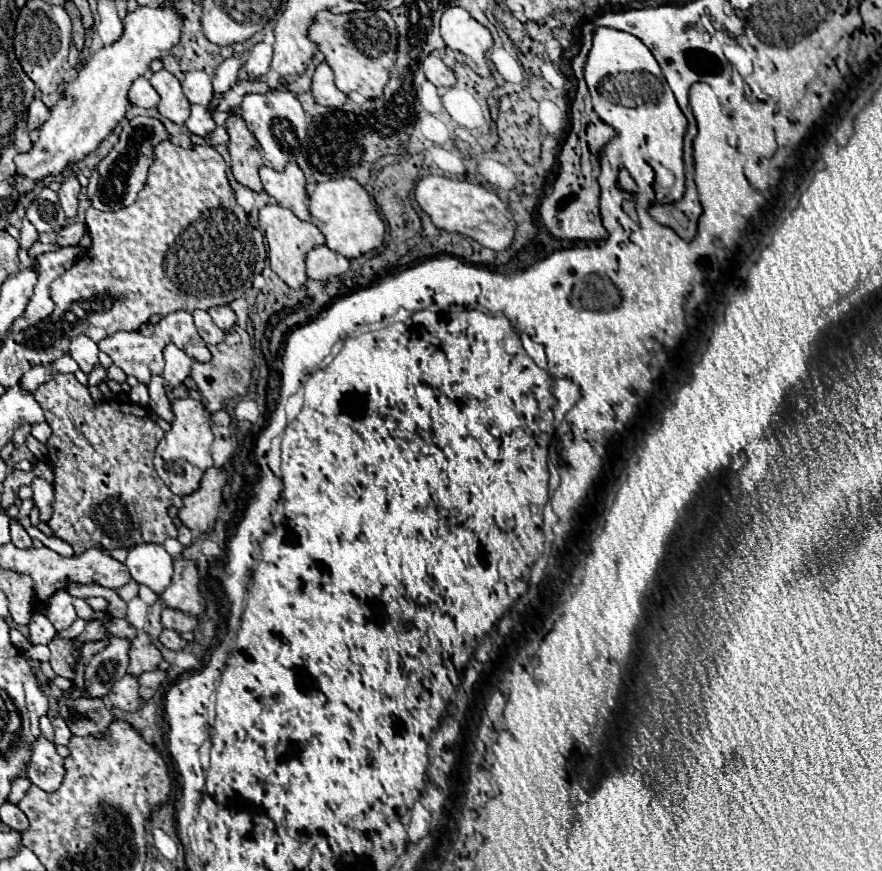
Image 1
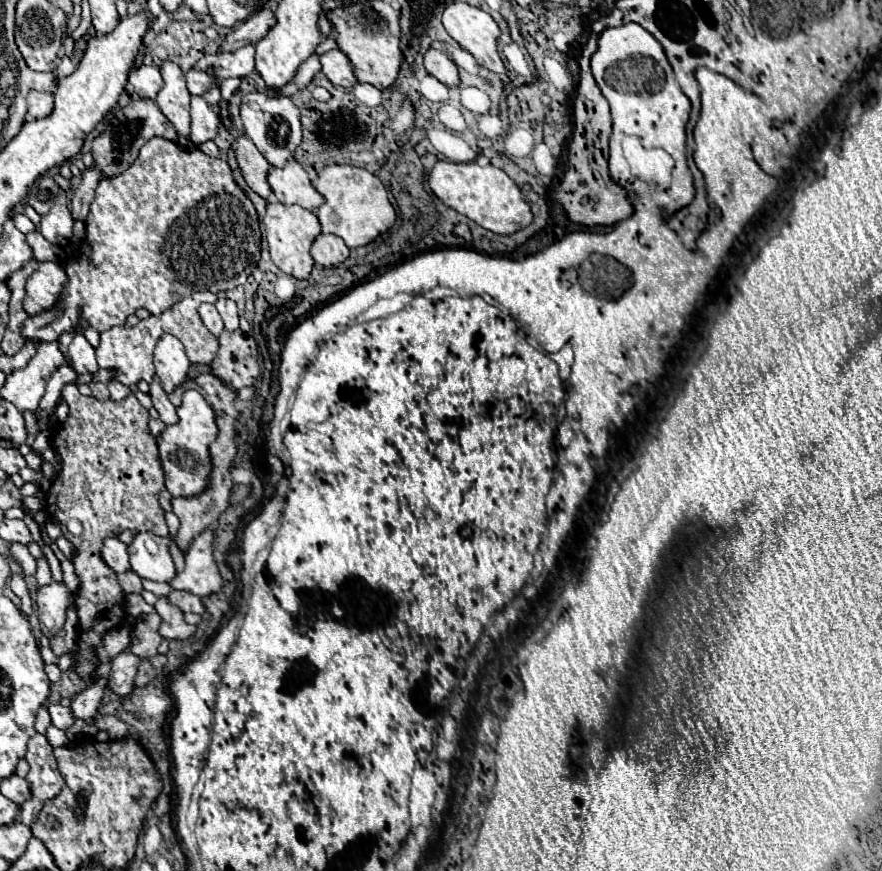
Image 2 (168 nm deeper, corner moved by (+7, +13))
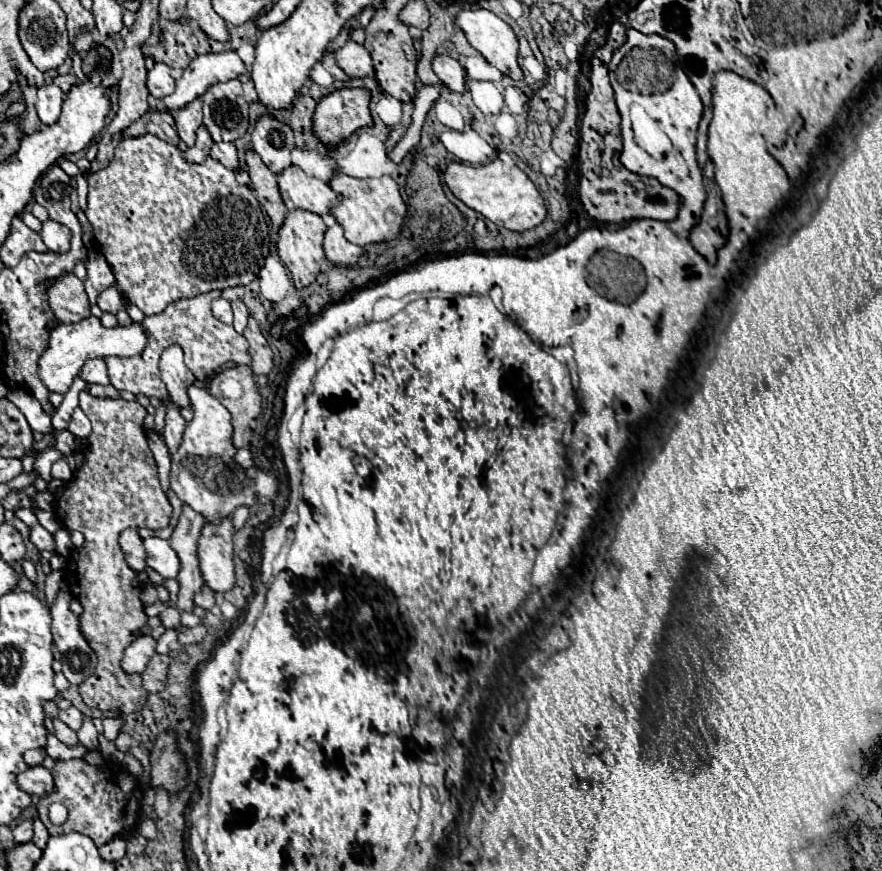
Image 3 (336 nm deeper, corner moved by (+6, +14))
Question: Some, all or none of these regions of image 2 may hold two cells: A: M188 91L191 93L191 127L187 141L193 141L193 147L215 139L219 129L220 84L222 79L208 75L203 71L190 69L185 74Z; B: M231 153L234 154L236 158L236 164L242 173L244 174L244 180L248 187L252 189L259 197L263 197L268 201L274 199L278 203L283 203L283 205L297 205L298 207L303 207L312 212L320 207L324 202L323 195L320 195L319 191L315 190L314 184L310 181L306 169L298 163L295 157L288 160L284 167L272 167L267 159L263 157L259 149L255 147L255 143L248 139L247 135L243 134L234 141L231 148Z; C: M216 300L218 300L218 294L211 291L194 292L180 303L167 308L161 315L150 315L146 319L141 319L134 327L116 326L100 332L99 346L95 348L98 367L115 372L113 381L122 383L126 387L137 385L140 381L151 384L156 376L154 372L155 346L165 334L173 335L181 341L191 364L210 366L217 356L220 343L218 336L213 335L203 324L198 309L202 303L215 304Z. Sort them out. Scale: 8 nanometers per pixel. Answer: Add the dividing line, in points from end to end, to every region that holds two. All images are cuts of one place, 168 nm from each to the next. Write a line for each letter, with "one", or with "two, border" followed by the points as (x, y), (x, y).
A: two, border (212, 76), (213, 85), (203, 94), (192, 96)
B: two, border (272, 168), (267, 172), (266, 180), (272, 190), (273, 198)
C: one

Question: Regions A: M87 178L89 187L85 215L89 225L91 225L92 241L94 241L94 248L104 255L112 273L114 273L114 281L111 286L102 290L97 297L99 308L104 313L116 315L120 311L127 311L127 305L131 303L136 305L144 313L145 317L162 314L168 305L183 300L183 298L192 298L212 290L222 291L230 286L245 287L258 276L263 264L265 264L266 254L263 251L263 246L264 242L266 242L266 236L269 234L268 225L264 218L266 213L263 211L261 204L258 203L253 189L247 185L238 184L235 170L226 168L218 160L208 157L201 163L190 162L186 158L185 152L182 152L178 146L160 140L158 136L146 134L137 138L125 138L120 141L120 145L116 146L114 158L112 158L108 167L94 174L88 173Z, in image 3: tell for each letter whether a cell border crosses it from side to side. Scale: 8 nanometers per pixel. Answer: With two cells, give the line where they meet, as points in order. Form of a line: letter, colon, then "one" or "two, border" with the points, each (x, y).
A: one

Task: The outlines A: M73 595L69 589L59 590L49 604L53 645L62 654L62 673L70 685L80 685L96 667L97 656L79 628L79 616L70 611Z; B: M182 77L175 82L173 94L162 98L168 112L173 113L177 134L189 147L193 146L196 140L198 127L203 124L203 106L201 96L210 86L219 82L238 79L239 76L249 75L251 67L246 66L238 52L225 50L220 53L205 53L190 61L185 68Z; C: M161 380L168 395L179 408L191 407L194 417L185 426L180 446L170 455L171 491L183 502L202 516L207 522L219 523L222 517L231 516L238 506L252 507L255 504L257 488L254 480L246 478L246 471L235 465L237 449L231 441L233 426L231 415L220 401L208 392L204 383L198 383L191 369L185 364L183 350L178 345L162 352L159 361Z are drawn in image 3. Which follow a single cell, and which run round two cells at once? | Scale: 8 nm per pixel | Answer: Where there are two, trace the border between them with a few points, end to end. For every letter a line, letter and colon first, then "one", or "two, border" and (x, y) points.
A: one
B: two, border (200, 97), (193, 98), (172, 112)
C: two, border (198, 383), (193, 384), (186, 391), (191, 406)

